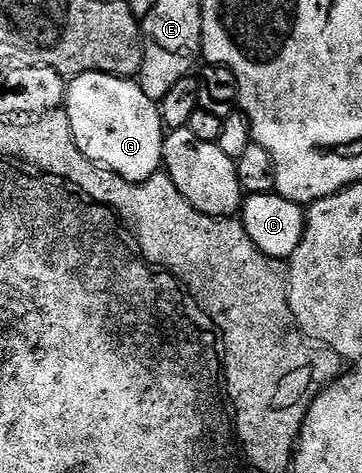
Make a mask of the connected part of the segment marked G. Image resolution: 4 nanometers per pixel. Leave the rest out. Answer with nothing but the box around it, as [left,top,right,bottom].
[63,72,166,182]

